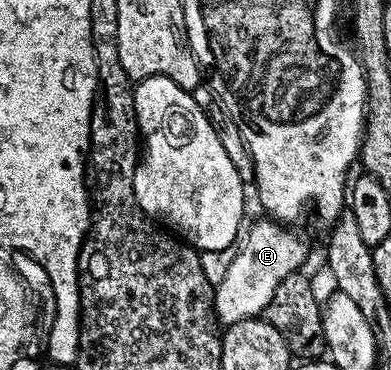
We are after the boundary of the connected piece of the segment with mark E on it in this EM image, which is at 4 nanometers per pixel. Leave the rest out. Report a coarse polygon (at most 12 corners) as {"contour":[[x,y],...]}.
{"contour":[[261,218],[214,288],[219,324],[261,316],[306,259],[294,229]]}

